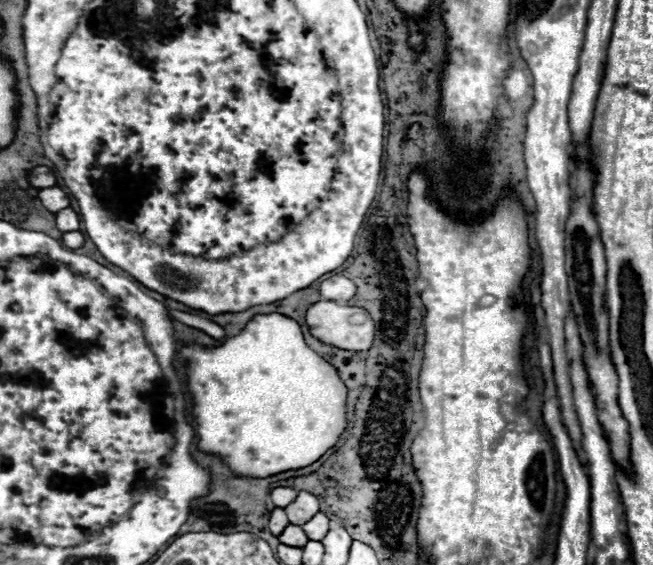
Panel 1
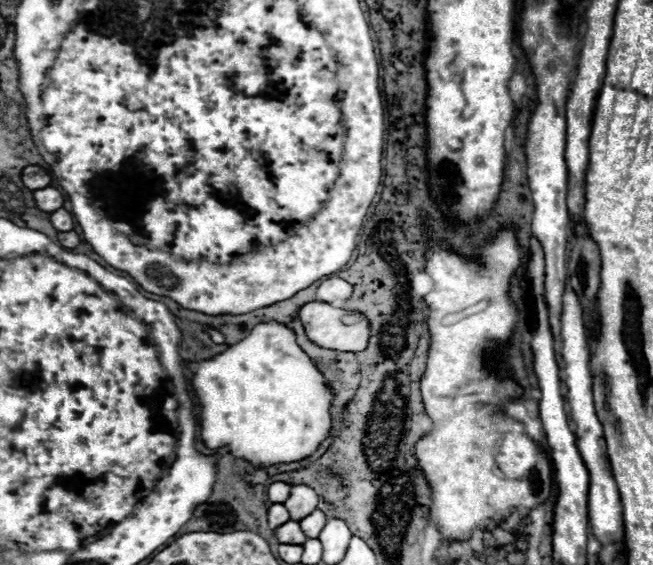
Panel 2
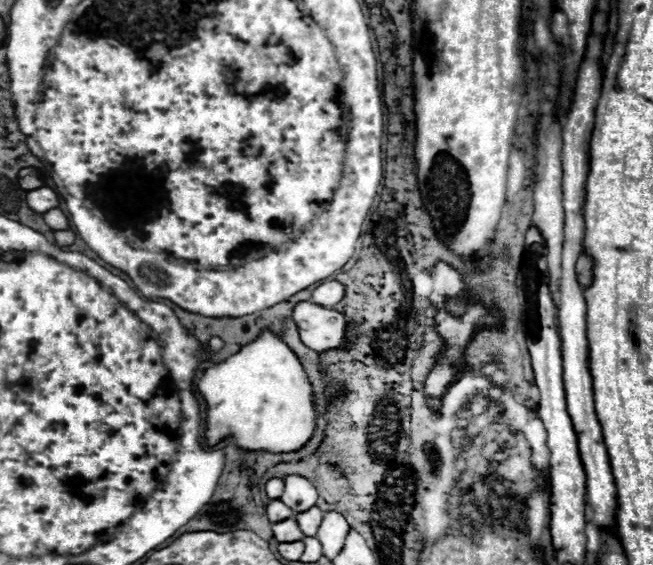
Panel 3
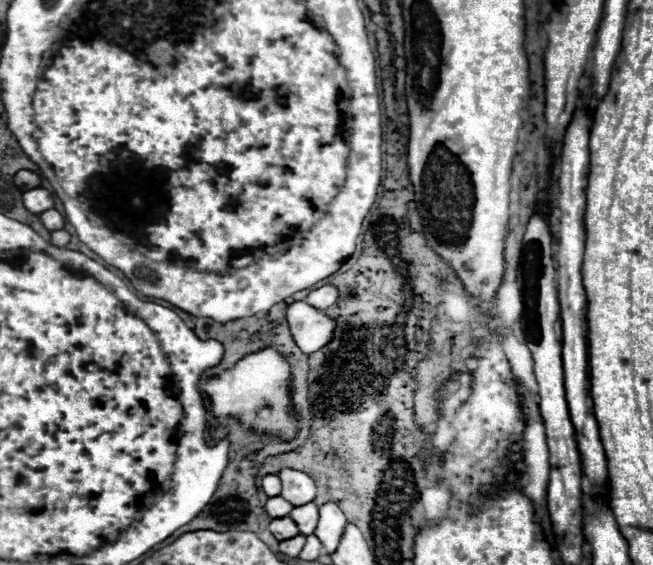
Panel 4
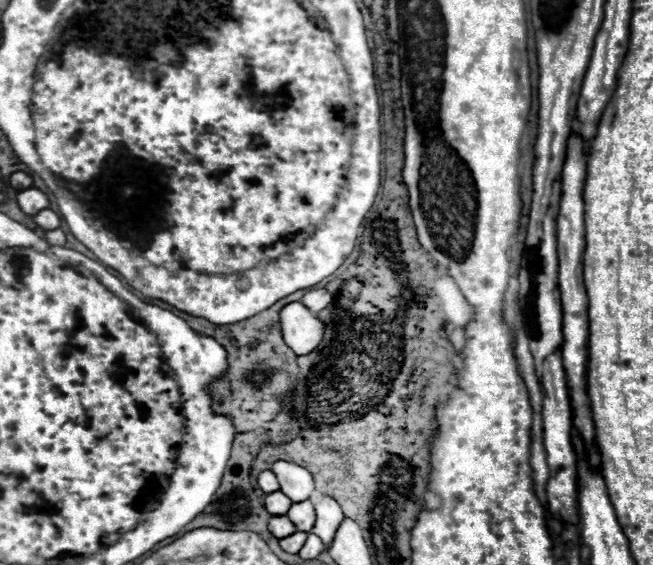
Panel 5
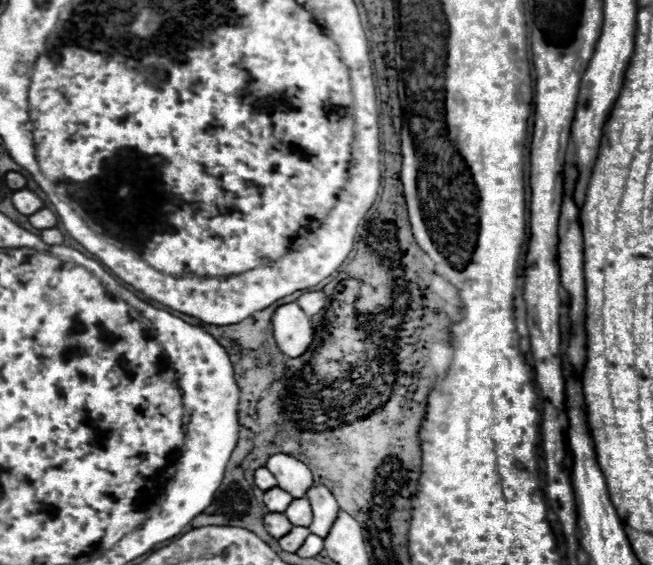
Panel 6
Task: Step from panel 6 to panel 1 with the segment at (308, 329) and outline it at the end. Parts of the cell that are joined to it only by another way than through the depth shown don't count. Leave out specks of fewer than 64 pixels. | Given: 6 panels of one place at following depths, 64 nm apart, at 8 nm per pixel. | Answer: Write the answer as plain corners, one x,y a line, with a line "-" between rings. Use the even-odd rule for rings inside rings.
316,302
306,310
310,334
342,350
368,350
374,340
374,322
362,308

